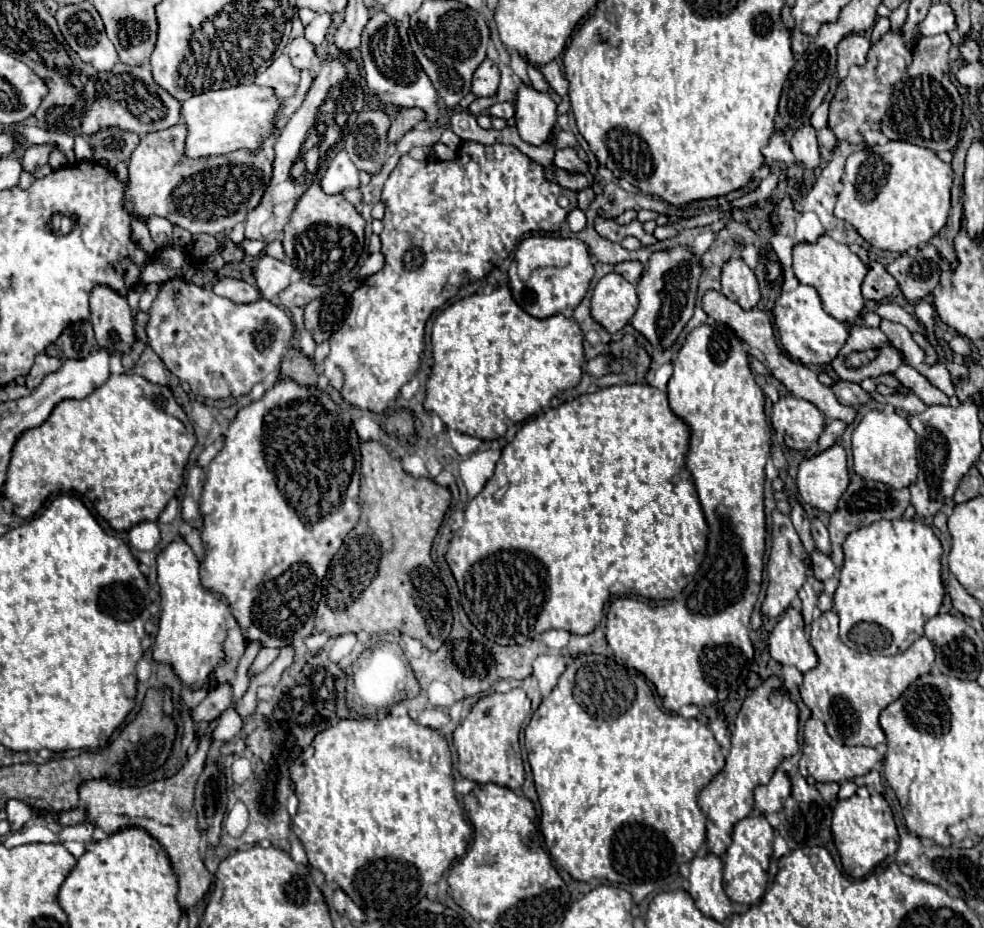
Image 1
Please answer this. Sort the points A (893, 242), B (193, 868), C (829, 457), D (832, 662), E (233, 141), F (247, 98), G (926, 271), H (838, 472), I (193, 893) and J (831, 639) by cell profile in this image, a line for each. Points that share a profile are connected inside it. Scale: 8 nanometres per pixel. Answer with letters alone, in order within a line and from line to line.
A
B I
C H
D J
E F
G

